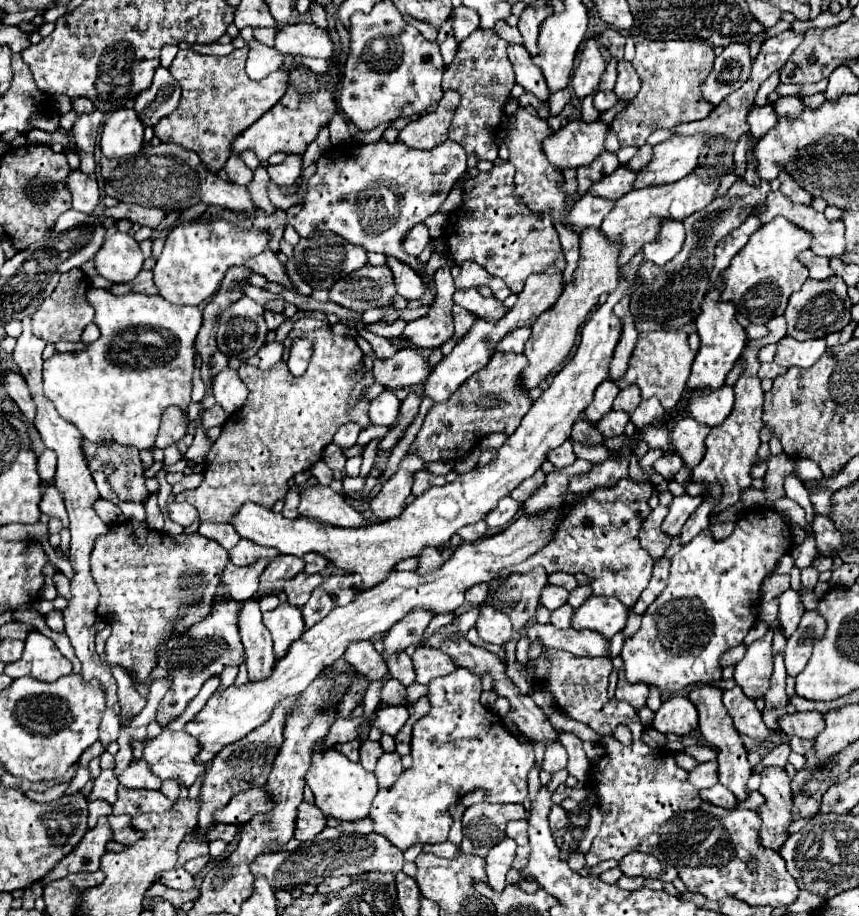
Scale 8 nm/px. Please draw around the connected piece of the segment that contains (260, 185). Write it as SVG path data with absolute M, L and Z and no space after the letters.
M258 167L254 173L254 179L250 181L248 189L252 193L252 201L266 213L266 215L274 215L278 209L270 203L268 199L268 185L270 185L270 177L266 173L264 167Z

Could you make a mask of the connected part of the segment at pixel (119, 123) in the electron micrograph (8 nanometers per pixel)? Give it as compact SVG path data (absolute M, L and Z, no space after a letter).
M120 109L110 113L100 135L102 155L108 159L134 155L142 149L144 125L132 109Z

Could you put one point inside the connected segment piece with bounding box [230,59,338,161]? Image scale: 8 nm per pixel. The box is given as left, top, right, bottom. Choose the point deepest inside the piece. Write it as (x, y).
(291, 126)

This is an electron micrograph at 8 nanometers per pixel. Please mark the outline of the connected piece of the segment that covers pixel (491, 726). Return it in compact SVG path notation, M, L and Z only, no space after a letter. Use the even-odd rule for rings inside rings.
M456 669L450 675L438 677L428 685L428 699L430 699L430 713L422 717L412 731L412 757L414 763L406 769L400 779L398 787L378 789L370 819L374 821L374 831L384 835L392 845L406 851L414 843L441 843L447 840L452 825L452 817L448 813L450 803L462 799L466 793L474 791L476 787L484 789L490 803L524 803L528 795L528 771L534 767L534 745L522 743L514 737L502 723L502 719L488 707L480 703L480 677L470 669ZM490 739L496 739L496 749L492 749Z

